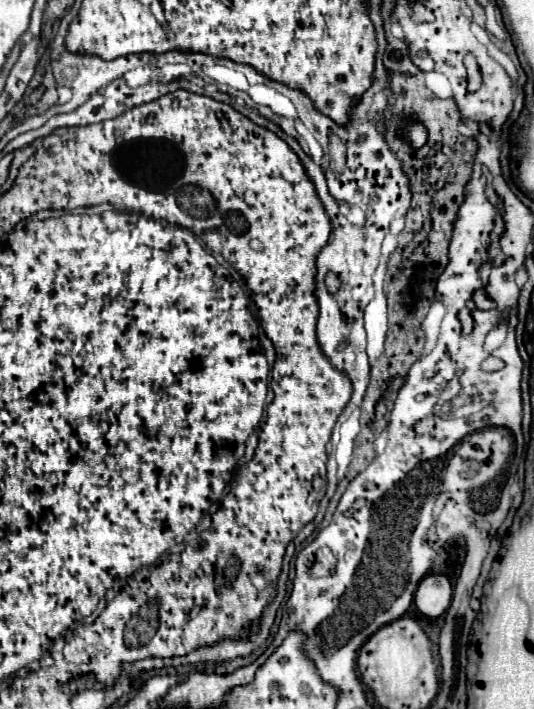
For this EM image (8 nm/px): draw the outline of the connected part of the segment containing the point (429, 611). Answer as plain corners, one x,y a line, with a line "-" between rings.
426,575
416,591
416,607
426,617
440,617
452,599
450,581
444,575

